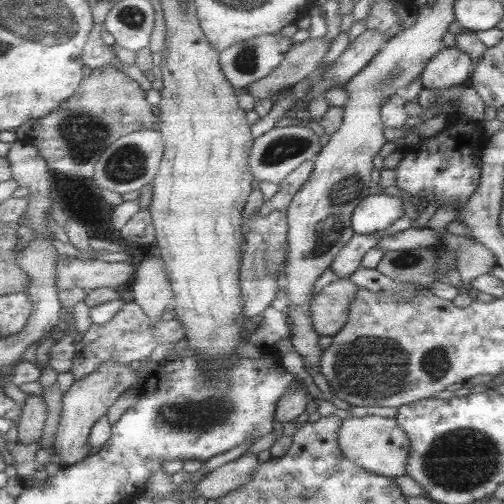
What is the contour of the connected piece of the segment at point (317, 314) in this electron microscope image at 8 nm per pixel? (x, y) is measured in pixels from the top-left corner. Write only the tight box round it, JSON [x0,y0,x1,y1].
[312,279,358,341]

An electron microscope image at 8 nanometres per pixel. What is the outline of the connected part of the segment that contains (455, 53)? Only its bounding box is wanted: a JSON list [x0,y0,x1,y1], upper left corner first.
[419,48,472,92]

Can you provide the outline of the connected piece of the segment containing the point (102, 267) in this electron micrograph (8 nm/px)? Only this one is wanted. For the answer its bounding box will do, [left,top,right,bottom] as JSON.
[56,254,134,291]

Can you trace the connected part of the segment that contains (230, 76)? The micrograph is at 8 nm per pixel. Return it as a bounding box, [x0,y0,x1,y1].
[219,32,291,90]

